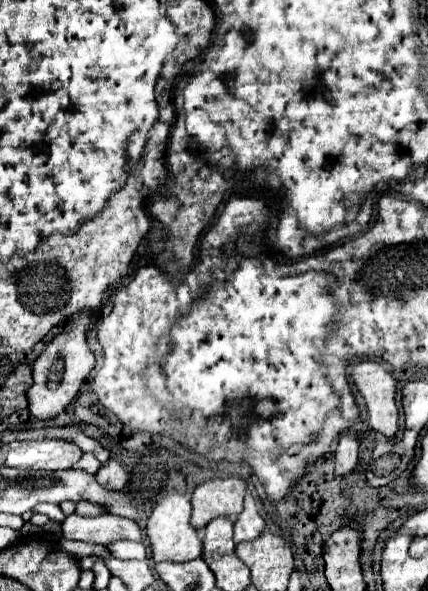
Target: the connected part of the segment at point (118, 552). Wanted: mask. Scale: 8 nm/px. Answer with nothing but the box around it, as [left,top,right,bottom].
[107,542,147,560]

